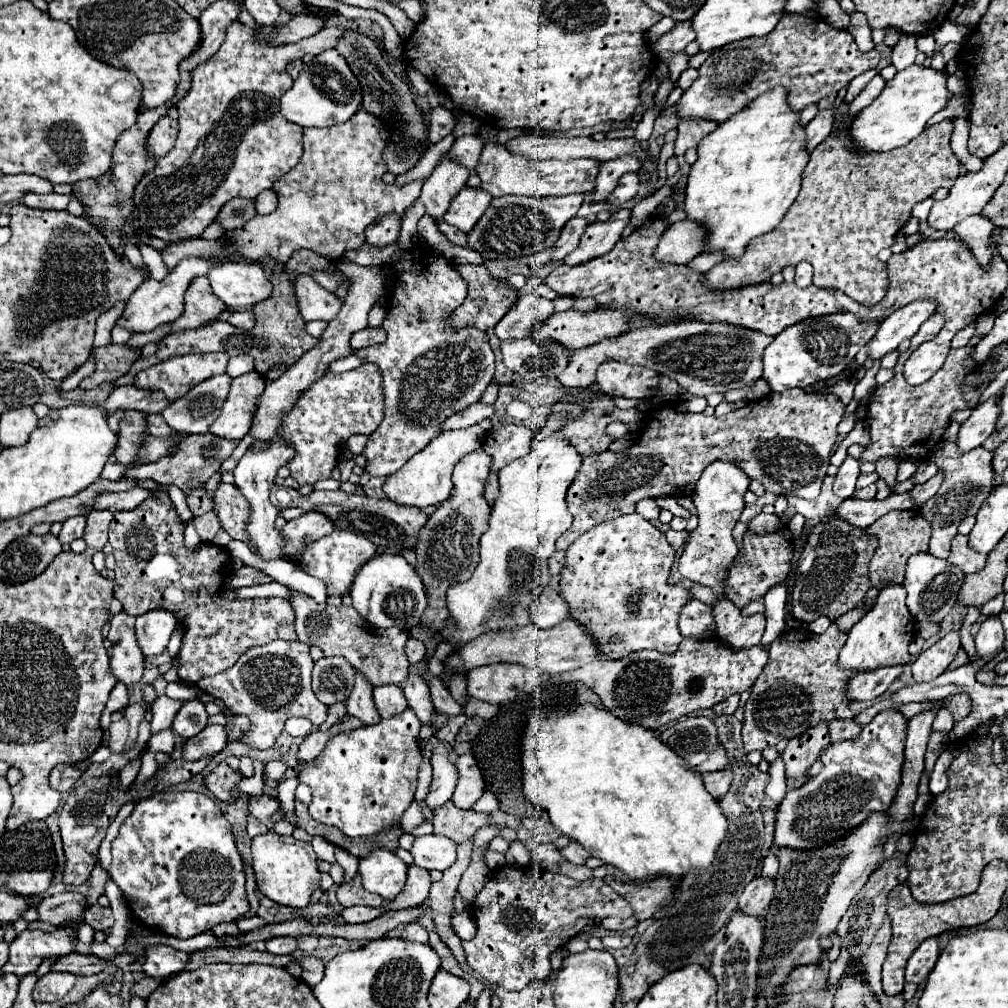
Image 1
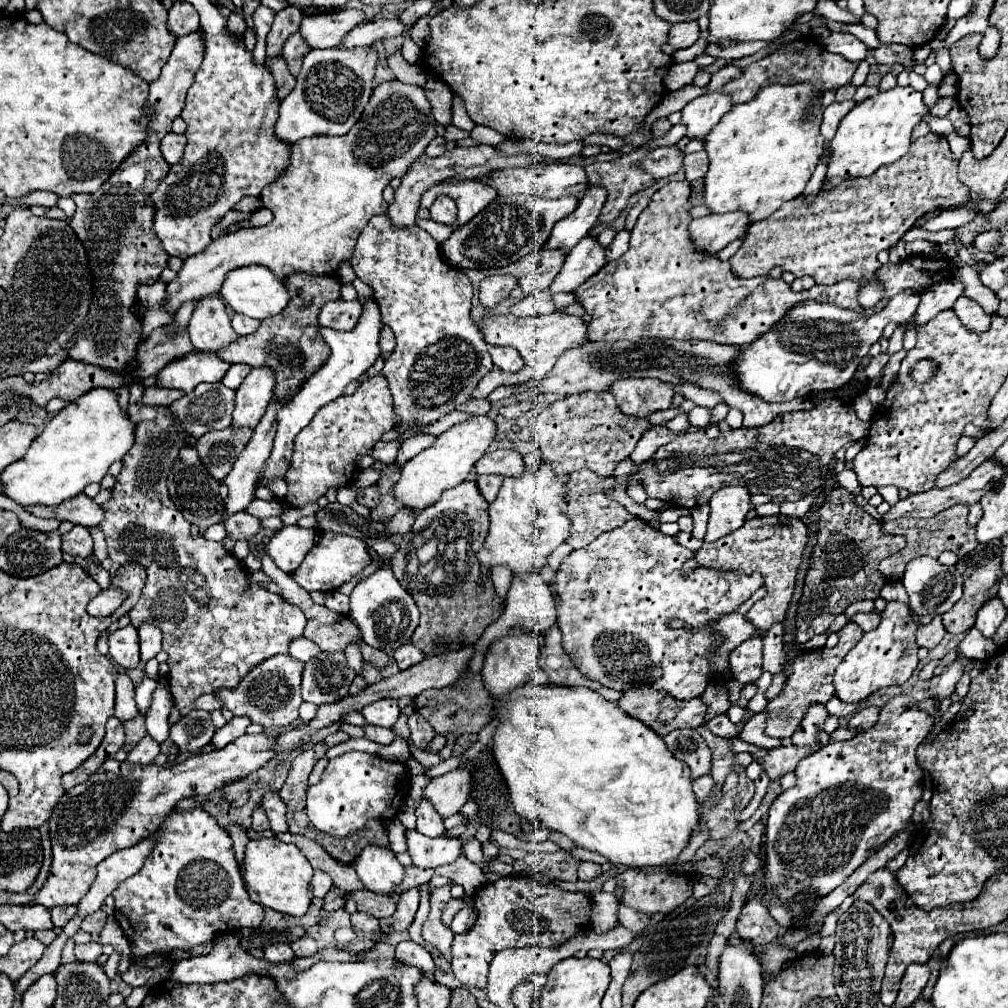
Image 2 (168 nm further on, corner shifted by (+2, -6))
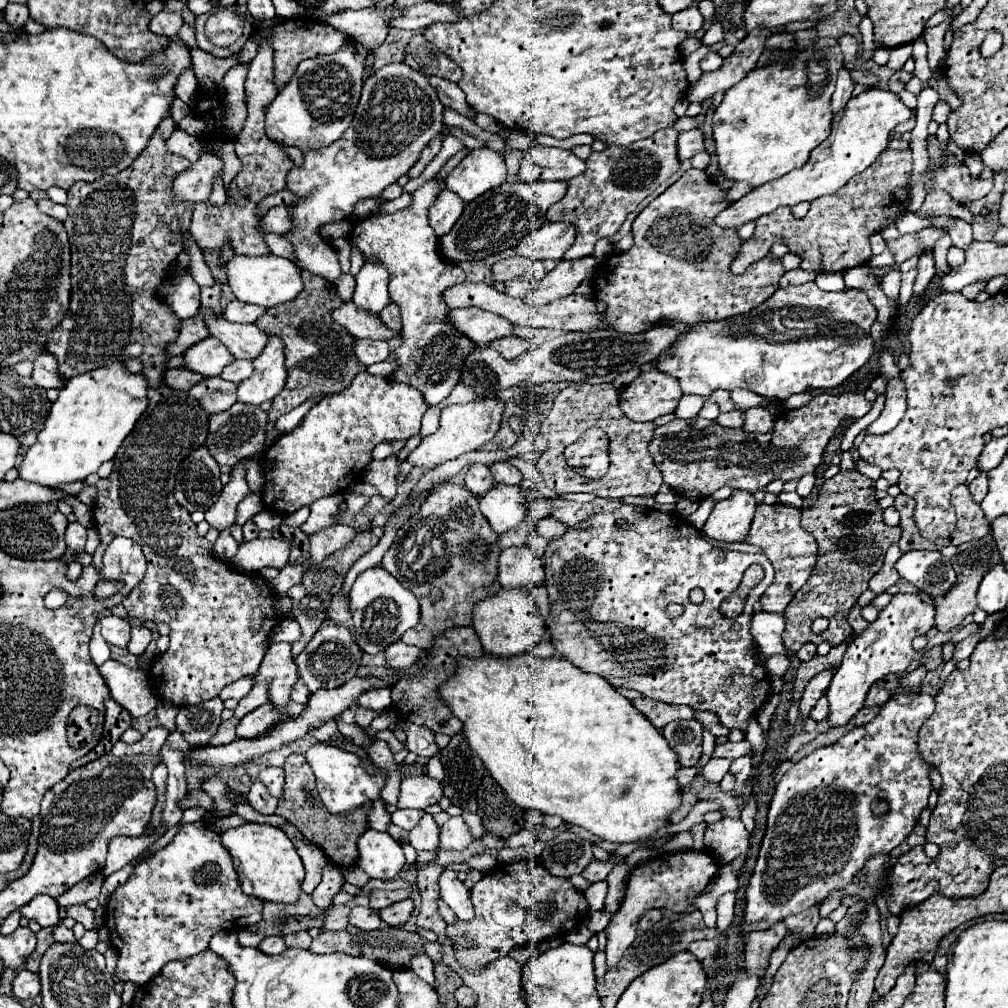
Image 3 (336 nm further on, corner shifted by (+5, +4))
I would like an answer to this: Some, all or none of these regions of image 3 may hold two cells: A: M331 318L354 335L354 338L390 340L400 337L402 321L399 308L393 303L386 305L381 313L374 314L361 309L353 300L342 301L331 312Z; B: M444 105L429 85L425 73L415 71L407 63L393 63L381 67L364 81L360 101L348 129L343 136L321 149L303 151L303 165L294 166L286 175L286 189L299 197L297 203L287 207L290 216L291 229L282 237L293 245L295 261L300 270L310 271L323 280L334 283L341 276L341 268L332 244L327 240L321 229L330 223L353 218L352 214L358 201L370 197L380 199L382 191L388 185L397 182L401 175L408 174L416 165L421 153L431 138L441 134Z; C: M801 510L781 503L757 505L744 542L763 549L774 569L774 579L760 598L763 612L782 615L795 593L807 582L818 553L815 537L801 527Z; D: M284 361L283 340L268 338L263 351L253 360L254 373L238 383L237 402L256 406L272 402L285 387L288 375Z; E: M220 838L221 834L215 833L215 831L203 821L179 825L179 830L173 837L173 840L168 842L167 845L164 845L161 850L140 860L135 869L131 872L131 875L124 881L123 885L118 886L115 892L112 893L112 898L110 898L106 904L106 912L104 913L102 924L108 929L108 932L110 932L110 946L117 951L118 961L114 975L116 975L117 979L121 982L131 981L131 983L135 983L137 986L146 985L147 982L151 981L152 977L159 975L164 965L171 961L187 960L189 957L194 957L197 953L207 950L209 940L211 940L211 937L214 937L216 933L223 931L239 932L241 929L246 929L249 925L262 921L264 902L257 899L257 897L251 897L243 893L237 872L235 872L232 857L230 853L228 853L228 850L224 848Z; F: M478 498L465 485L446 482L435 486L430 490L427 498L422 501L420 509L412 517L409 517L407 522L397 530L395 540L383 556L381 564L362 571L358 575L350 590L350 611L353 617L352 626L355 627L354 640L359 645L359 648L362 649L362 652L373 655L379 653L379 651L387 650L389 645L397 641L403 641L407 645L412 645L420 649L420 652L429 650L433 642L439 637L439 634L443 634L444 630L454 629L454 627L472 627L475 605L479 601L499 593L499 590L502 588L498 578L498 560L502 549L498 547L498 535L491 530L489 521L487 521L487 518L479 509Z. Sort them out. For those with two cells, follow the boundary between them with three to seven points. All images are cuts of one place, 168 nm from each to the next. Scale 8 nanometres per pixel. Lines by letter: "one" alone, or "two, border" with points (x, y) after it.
A: two, border (379, 314), (378, 317), (387, 327), (399, 332)
B: one
C: one
D: one
E: one
F: two, border (379, 565), (408, 588), (418, 601), (419, 618), (400, 637), (400, 640)

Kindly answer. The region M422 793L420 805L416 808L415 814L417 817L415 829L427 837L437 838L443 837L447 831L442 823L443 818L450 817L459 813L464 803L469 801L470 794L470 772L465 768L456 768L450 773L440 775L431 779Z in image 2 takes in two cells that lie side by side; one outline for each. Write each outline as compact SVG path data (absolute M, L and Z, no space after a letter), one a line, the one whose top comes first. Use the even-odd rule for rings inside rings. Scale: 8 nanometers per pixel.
M456 768L431 780L424 787L421 801L430 802L440 817L456 815L469 801L471 777L466 768Z
M420 801L415 811L417 822L415 829L427 837L443 837L447 831L442 823L443 817L438 815L430 802Z

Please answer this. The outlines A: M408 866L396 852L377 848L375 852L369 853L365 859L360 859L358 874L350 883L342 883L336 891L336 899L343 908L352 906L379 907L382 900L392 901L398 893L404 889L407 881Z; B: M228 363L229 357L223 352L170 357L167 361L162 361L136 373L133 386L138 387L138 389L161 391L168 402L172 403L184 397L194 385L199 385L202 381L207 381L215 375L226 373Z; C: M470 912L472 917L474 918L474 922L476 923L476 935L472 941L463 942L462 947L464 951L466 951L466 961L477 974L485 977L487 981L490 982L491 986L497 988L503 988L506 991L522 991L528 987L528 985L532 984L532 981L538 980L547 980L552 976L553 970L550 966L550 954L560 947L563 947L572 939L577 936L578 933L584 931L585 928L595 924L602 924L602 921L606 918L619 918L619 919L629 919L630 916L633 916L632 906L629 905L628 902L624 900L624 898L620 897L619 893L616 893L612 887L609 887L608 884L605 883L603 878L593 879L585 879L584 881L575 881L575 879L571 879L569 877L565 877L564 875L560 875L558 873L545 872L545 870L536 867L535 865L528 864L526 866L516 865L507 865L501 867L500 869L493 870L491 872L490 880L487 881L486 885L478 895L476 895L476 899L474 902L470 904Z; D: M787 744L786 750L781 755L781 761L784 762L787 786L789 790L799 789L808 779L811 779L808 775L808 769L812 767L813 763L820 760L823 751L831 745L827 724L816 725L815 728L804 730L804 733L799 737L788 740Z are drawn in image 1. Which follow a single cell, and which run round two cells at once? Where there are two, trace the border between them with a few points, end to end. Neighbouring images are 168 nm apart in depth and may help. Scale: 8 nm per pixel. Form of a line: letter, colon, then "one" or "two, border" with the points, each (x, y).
A: two, border (359, 873), (361, 884), (382, 899)
B: one
C: one
D: one

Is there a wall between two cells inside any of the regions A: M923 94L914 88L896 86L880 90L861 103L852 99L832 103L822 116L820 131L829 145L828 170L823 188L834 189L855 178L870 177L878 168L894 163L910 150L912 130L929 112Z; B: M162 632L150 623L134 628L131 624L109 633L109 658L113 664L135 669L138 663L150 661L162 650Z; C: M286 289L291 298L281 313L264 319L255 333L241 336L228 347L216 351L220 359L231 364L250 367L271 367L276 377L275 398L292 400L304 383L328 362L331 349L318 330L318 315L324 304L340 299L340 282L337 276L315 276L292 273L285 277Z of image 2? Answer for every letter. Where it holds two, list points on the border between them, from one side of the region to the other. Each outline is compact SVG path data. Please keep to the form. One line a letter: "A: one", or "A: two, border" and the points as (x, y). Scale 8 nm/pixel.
A: two, border (856, 103), (838, 123), (829, 144)
B: two, border (137, 628), (136, 634), (138, 637), (139, 658), (141, 660)
C: one

